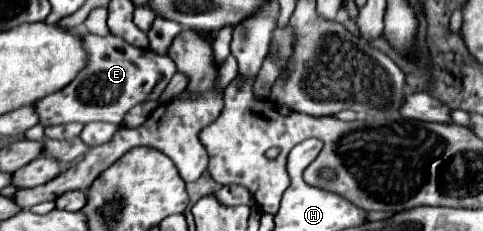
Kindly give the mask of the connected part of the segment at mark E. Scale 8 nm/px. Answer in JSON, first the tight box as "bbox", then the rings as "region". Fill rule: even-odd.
{"bbox":[35,35,177,125],"region":[[[81,35],[83,49],[87,51],[87,67],[63,89],[35,101],[39,125],[67,125],[67,123],[115,123],[121,125],[125,113],[143,101],[157,101],[177,72],[168,55],[155,55],[151,49],[137,49],[113,35]]]}

